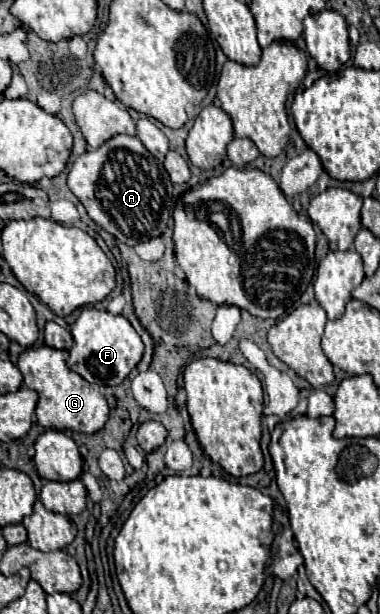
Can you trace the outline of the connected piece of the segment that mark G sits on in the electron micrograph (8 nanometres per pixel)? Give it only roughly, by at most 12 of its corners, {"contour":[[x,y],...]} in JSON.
{"contour":[[46,345],[18,357],[46,429],[96,433],[108,403]]}

